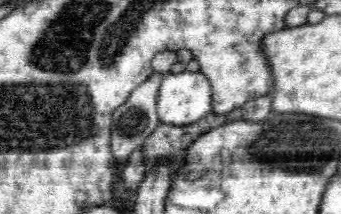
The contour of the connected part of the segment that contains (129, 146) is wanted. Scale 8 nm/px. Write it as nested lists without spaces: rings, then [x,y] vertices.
[[[159,73],[150,74],[150,79],[146,79],[142,85],[138,85],[135,91],[130,93],[128,101],[124,105],[120,105],[118,109],[112,113],[112,135],[111,148],[114,152],[114,164],[118,168],[118,178],[121,177],[121,171],[126,165],[128,156],[148,139],[149,135],[161,124],[156,109],[156,95],[159,93],[160,83],[163,75]]]

